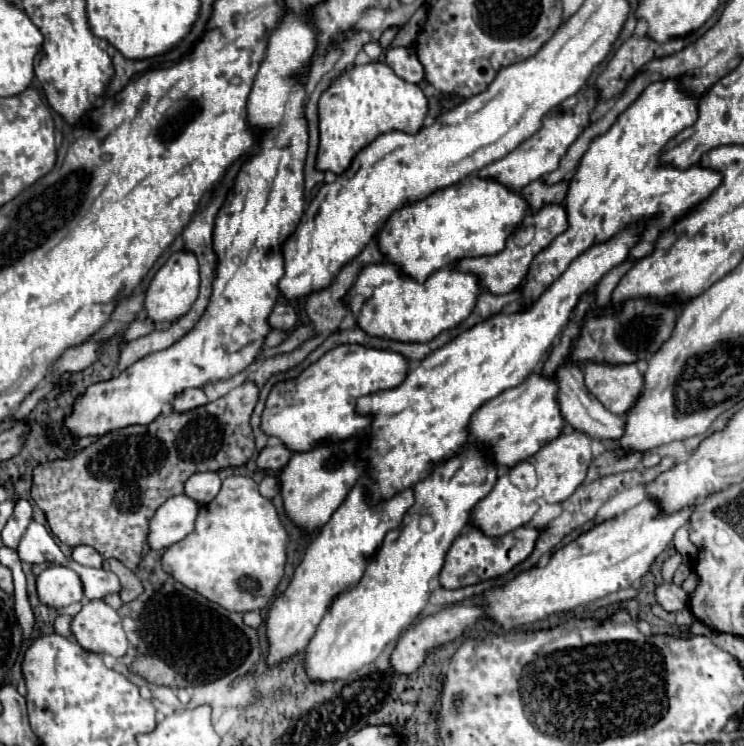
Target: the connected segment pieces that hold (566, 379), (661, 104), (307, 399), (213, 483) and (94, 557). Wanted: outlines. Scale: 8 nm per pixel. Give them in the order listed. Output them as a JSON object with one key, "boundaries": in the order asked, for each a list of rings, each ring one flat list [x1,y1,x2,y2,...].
{"boundaries":[[[583,295,581,301,579,301,579,305,577,305,577,317,575,317,575,321,571,321,571,323,563,329,559,343,551,349,547,361,543,363,543,375,553,375,553,377,557,377,557,381,559,381,559,395,557,395,557,399,559,399,561,415,563,415,563,419,565,419,573,429,583,431,585,435,591,435,591,439,597,439,597,441,619,441,619,439,623,437,623,431,625,431,625,417,613,415,611,411,607,411,607,409,599,403,599,399,595,399,595,395,591,395,591,393,587,391,587,387,585,387,585,383,583,383,583,371,581,371,581,367,579,367,577,363,567,363,567,361,565,361,565,357,567,357,569,349,571,349,571,341,579,335,579,325,581,325,583,315,587,313,589,307,591,307,591,301,589,301,587,295]],[[675,79,651,83,643,95,639,95,639,99,627,111,623,111,623,115,619,115,607,133,603,133,599,139,593,139,585,153,585,165,583,161,579,163,565,199,569,229,535,257,523,287,525,303,537,299,543,289,567,269,571,259,579,257,591,245,611,239,625,225,631,225,639,219,647,221,647,229,643,239,631,249,629,255,633,259,649,255,659,231,673,225,689,209,707,199,715,187,719,187,723,181,719,171,711,171,701,163,691,165,689,169,677,169,661,161,665,145,677,133,697,121,699,101,701,95,683,95,683,87,679,87]],[[337,345,295,379,295,395,291,395,291,381,273,387,261,417,261,429,269,437,279,437,291,451,309,451,317,443,335,443,365,433,371,417,357,413,357,399,397,387,407,371,409,359,401,353,365,345]],[[195,473,185,483,185,493,203,505,215,499,219,487,221,487,221,477,217,473]],[[87,545,75,547,71,559,77,561,79,565,85,565,85,567,103,567,103,561,105,561,93,547,87,547]]]}

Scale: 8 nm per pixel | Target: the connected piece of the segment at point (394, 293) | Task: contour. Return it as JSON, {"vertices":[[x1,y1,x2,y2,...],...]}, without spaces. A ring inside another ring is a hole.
{"vertices":[[383,261,363,267,355,285,347,293,349,309,357,315,357,325,367,335,377,335,395,341,427,343,445,329,453,329,465,321,477,305,481,279,475,273,443,267,435,271,423,285,401,271,399,265]]}

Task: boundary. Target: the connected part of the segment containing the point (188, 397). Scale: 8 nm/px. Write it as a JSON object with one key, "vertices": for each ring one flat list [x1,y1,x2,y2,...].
{"vertices":[[187,389,173,401,173,409,177,413,187,413,187,411,191,411,195,407,201,407,201,405,207,405,207,403,209,401,207,401,207,397,201,389]]}

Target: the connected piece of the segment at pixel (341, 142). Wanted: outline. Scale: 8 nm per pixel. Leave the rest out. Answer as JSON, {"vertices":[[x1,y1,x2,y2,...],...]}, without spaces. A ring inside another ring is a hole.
{"vertices":[[373,61,359,67,355,65,349,71,343,71,319,99,321,139,315,167,319,167,319,171,333,171,335,175,341,175,349,167,351,159,381,133,417,133,423,125,427,109,429,101,423,91,417,85,397,77,383,61]]}

